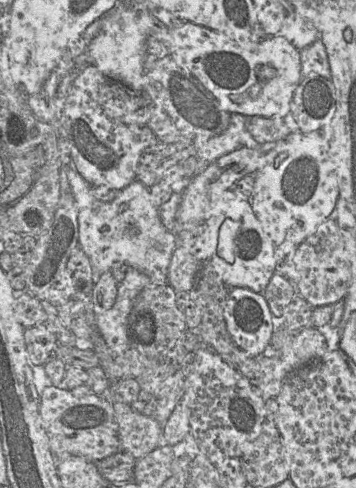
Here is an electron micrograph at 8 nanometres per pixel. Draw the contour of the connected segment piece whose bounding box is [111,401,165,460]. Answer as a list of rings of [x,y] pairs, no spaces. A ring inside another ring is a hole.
[[[111,401],[111,405],[118,422],[121,451],[137,460],[165,445],[162,441],[163,426],[153,417],[136,412],[123,402]]]

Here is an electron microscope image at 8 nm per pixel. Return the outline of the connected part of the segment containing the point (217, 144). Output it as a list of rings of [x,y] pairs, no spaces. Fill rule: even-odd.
[[[232,113],[229,125],[223,133],[208,140],[194,140],[193,146],[198,158],[196,174],[221,156],[243,147],[241,135],[247,131],[246,119],[244,115]]]

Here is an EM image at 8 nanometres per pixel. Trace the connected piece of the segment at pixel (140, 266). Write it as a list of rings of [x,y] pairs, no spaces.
[[[72,162],[67,167],[67,179],[78,208],[78,246],[89,258],[96,278],[111,271],[115,263],[124,262],[148,275],[152,284],[168,284],[168,267],[178,246],[177,238],[162,223],[149,188],[135,179],[113,201],[102,202],[95,198],[92,185],[74,169]]]

